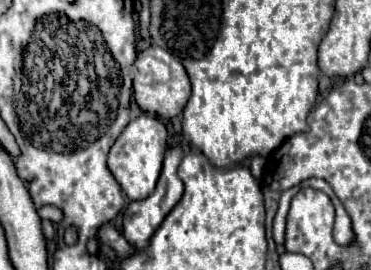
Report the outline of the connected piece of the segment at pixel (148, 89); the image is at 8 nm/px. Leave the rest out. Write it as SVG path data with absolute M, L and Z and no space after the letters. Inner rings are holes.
M151 45L149 49L141 51L137 57L135 67L131 69L133 75L133 95L137 105L151 115L157 115L161 119L171 119L179 115L191 95L191 81L187 77L187 71L179 59L175 59L169 51ZM157 61L157 63L153 63Z

